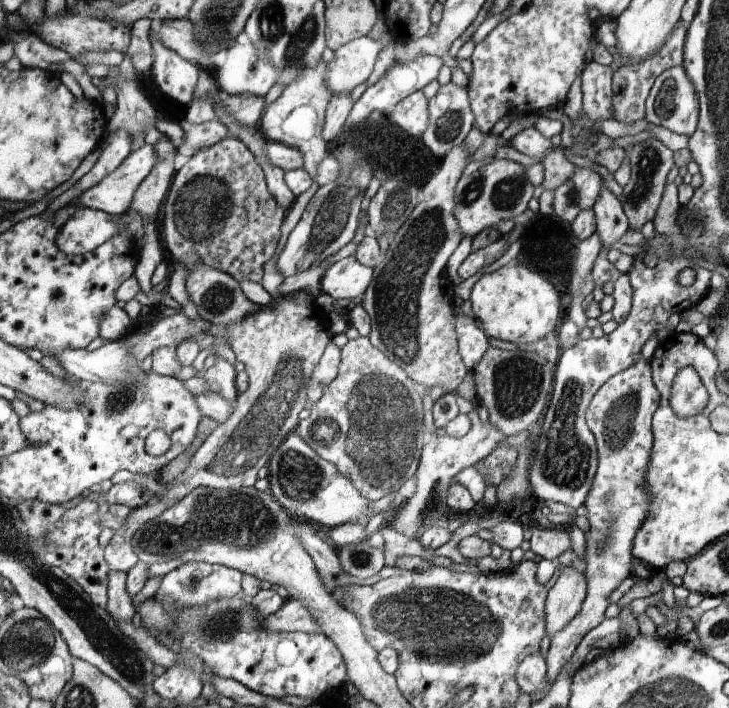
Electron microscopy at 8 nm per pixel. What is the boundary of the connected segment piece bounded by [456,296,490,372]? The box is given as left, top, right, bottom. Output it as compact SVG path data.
M458 296L456 312L457 327L458 327L458 342L460 342L460 350L465 365L470 371L474 371L476 365L482 356L486 354L486 350L490 347L488 337L484 331L479 327L472 315L465 315L462 310L463 300Z

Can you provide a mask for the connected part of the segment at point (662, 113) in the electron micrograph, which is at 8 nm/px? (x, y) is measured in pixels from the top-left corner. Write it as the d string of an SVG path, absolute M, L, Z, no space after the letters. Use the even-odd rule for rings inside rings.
M683 65L672 66L664 70L654 81L645 100L645 118L656 126L664 126L677 134L690 136L697 127L699 118L699 100Z

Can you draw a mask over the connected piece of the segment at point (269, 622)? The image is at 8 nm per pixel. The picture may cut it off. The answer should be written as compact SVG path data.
M287 599L275 613L268 615L262 622L262 628L272 632L300 631L306 634L324 634L324 630L318 624L318 618L314 618L314 614L296 599Z

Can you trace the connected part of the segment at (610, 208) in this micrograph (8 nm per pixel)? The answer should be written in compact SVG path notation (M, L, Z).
M602 178L602 193L593 206L596 216L596 236L602 248L618 247L618 240L629 229L629 218L624 204L611 192Z

